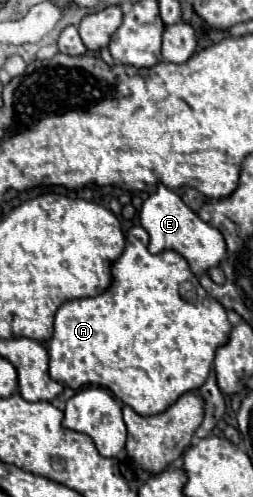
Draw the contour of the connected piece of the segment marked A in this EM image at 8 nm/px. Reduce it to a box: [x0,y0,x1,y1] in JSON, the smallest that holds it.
[49,226,231,416]

